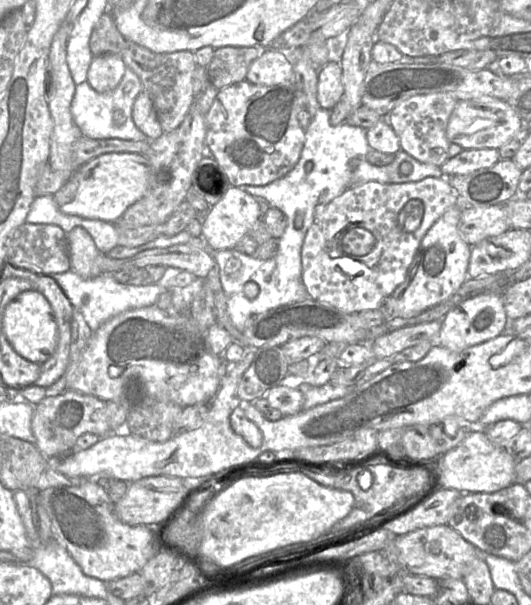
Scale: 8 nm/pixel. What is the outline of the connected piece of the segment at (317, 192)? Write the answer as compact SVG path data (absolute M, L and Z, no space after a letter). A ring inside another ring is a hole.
M320 107L305 130L300 158L289 173L263 186L240 186L256 198L262 216L269 207L276 207L285 215L287 225L277 240L277 252L271 259L261 260L234 248L231 258L218 264L219 279L226 296L227 314L237 330L242 331L247 320L253 315L310 299L302 280L301 248L306 232L316 215L331 200L347 189L369 181L400 184L418 182L427 177L443 177L440 166L419 162L401 149L394 154L393 162L388 165L376 166L369 163L366 155L373 148L368 144L366 130L347 123L333 126L330 123L330 110ZM352 159L358 159L356 168L350 165ZM403 162L409 162L412 166L411 172L407 175L400 172L400 165ZM248 282L256 283L259 288L258 295L252 299L247 298L243 292Z

